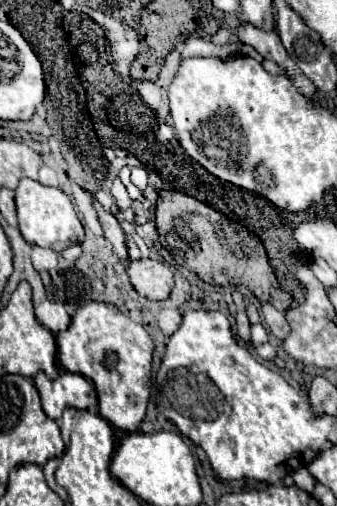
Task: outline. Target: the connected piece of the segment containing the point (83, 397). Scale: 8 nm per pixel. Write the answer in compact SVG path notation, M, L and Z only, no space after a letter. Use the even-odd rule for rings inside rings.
M38 372L34 376L34 384L40 392L42 410L48 418L58 420L64 412L64 408L80 408L80 410L96 410L96 390L92 384L80 376L66 372L58 376L56 380L48 380L44 372Z

